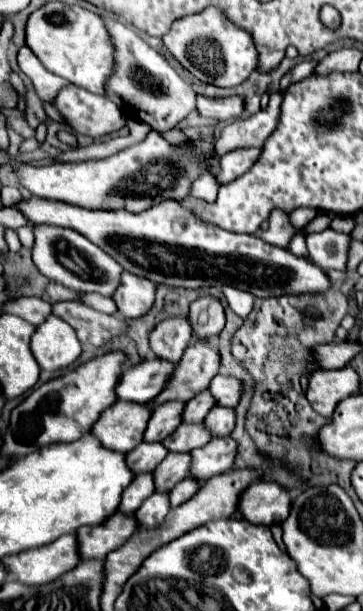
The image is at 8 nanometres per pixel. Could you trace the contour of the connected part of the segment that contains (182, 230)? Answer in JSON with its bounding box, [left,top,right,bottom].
[16,197,330,297]

